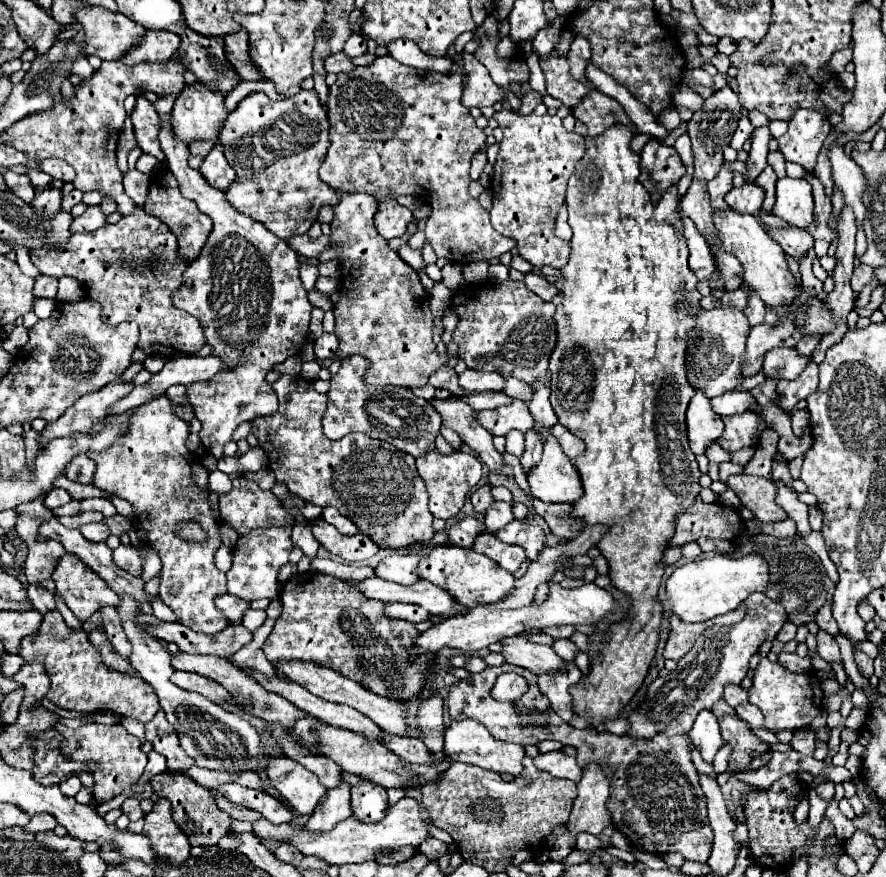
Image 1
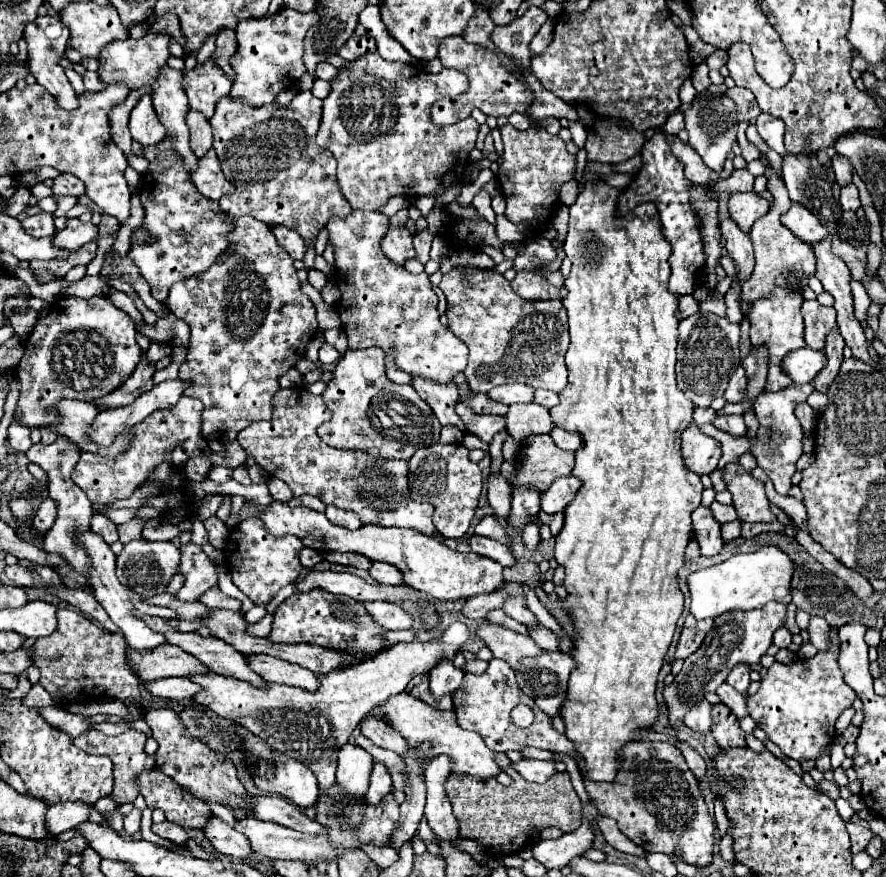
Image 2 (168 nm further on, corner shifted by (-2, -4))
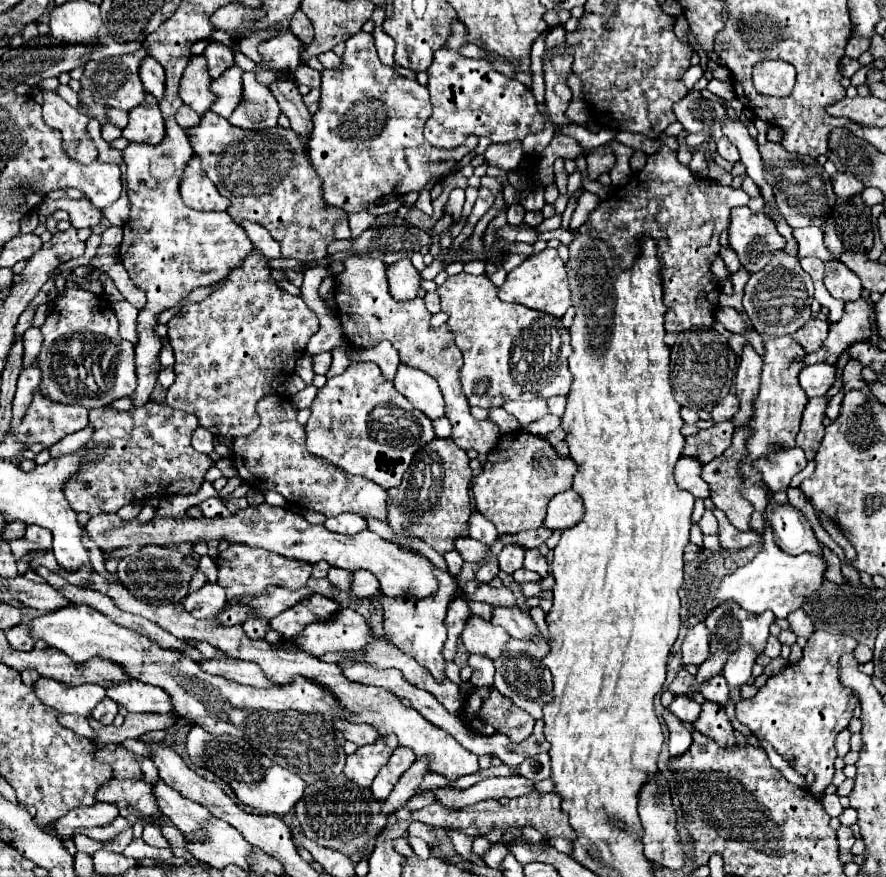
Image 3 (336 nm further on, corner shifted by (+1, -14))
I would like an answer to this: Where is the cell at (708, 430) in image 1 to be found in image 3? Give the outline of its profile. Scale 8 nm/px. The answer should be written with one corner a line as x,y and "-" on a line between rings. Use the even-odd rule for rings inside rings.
682,457
674,467
674,479
680,489
690,491
696,499
706,499
710,497
710,491
708,491
708,483
700,479
700,471
702,471
702,465
696,463
696,459

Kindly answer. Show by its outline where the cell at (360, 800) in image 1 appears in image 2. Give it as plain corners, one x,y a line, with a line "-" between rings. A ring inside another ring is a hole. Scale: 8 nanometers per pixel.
375,763
373,765
373,771
371,771
371,781
369,781
369,791
365,795
365,801
367,805
379,805
381,799
391,793
393,785
391,785
391,775
389,771
381,765
381,763

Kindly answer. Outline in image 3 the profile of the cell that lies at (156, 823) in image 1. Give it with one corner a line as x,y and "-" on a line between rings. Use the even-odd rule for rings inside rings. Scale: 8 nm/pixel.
146,823
144,825
144,833
142,833
142,839
152,845
152,847
170,847
170,843
162,837
162,829
160,825
154,825
154,823

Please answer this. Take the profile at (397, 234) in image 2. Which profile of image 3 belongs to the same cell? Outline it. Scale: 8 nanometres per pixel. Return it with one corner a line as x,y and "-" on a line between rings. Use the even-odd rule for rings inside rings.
404,259
388,269
388,283
390,295
396,301
410,301
420,289
420,273
414,269
410,259

